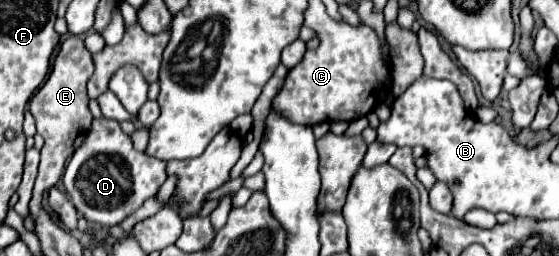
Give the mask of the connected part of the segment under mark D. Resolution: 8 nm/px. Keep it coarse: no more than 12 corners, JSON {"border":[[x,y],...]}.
{"border":[[98,118],[66,164],[74,208],[116,226],[158,192],[166,162]]}

